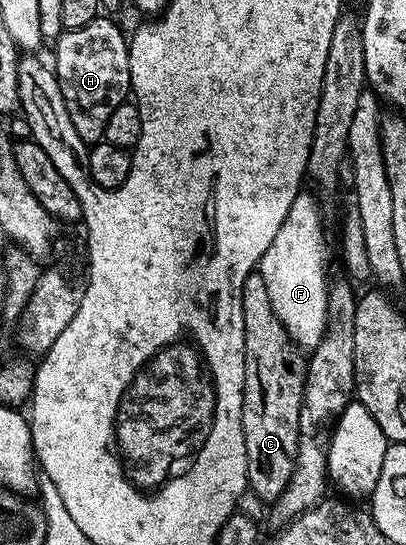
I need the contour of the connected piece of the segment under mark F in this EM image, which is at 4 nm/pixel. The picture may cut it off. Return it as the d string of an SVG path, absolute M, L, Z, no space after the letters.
M303 190L298 194L259 265L263 282L267 282L267 294L271 297L271 310L275 310L289 337L302 350L317 348L327 326L327 298L331 283L329 240L325 237L325 224L321 221L317 204L318 197L312 191Z

